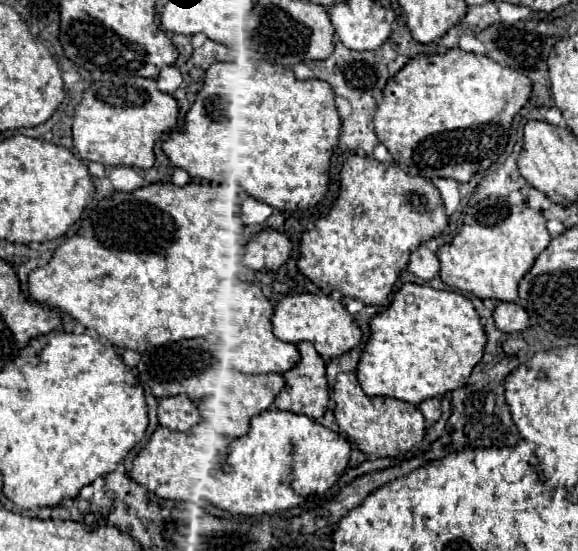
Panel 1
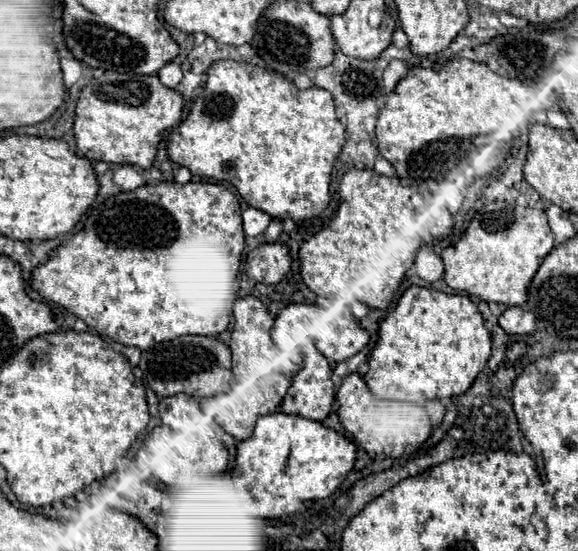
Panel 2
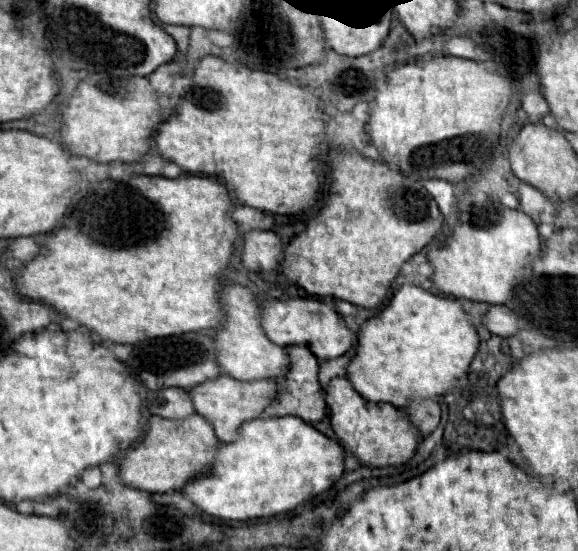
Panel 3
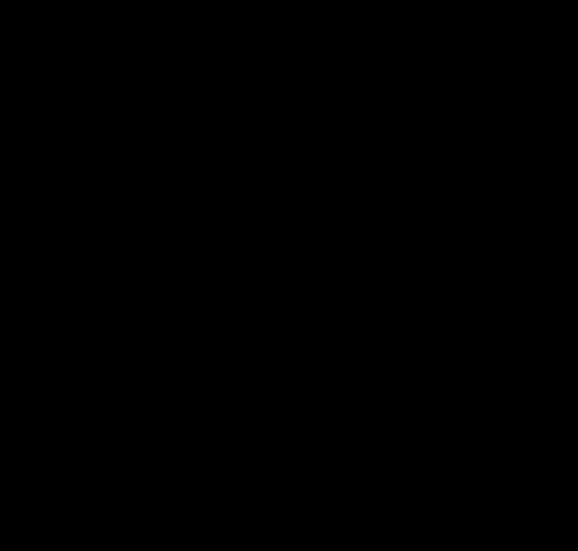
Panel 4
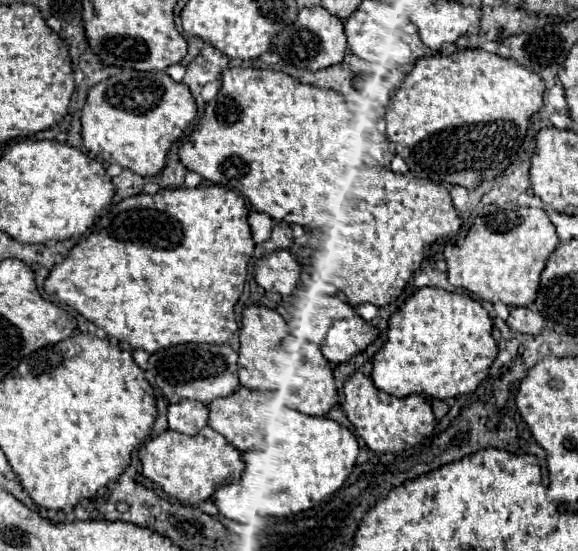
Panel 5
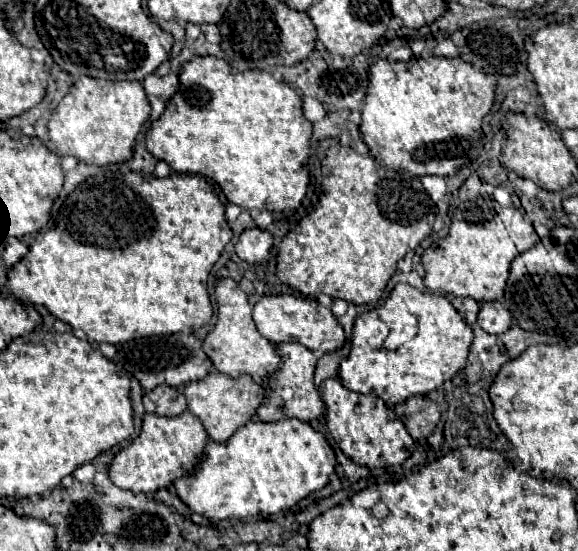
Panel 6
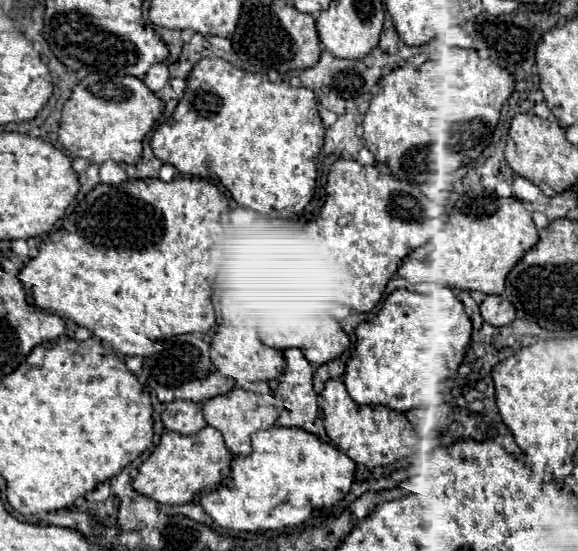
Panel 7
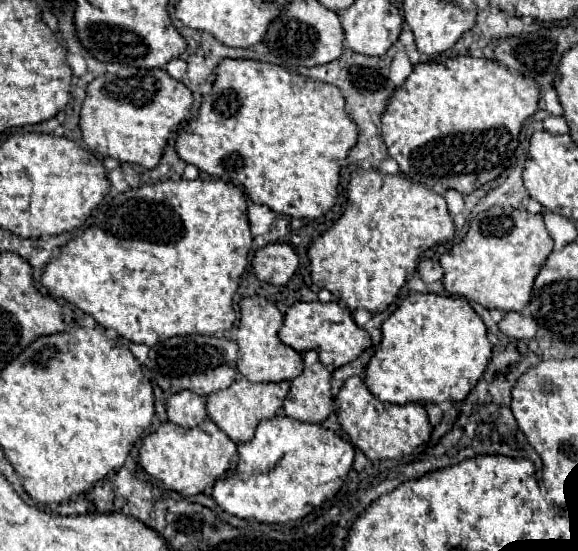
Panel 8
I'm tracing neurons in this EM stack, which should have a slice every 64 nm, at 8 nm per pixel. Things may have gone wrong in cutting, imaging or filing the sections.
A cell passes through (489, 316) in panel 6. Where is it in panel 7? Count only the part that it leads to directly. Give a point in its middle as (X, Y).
(497, 311)

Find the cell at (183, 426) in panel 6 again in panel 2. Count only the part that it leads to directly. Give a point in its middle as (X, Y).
(182, 454)

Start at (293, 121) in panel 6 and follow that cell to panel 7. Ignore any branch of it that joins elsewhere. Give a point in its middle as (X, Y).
(261, 138)

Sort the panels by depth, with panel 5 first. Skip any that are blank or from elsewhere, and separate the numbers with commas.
5, 8, 2, 1, 7, 3, 6

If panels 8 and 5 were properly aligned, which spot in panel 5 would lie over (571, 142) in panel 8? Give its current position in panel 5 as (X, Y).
(573, 135)

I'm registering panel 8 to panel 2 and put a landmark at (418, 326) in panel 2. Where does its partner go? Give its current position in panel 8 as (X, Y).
(415, 329)

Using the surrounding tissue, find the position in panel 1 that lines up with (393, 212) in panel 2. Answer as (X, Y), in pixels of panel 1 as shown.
(397, 202)

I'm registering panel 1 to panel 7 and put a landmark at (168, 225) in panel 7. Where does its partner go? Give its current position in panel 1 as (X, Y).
(176, 229)

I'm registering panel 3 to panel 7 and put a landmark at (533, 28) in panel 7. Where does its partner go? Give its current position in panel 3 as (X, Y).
(542, 39)

